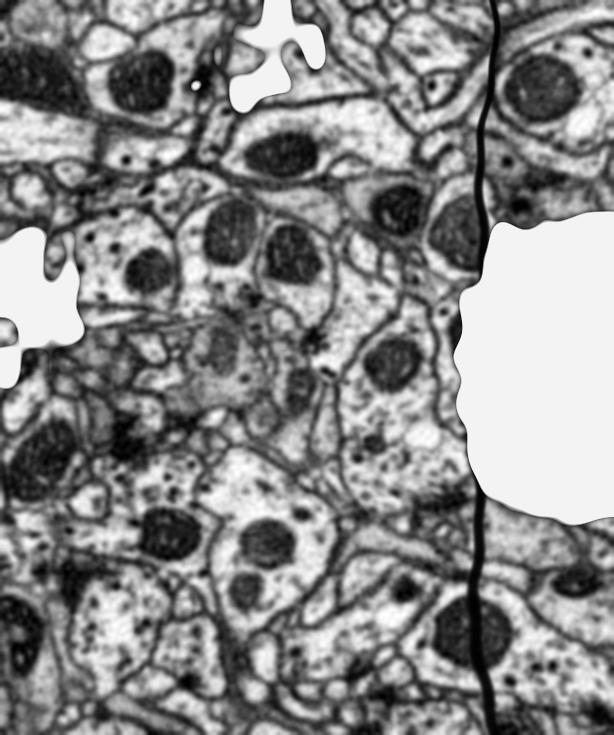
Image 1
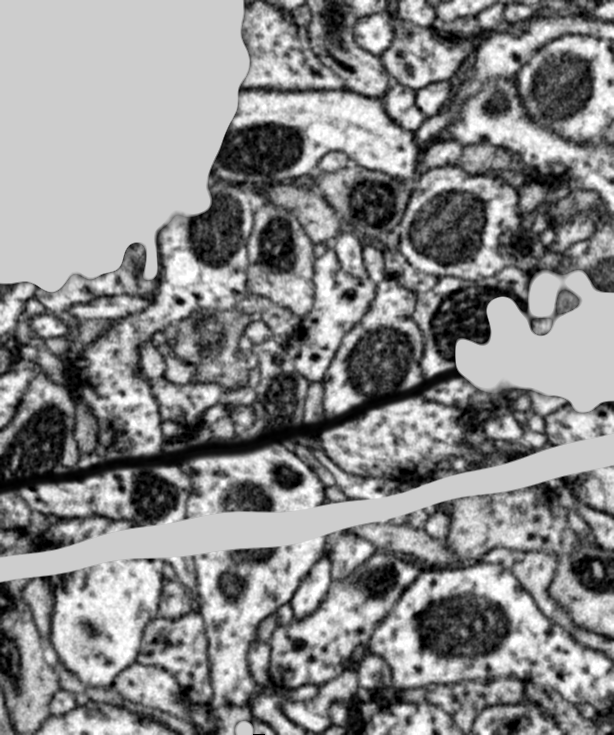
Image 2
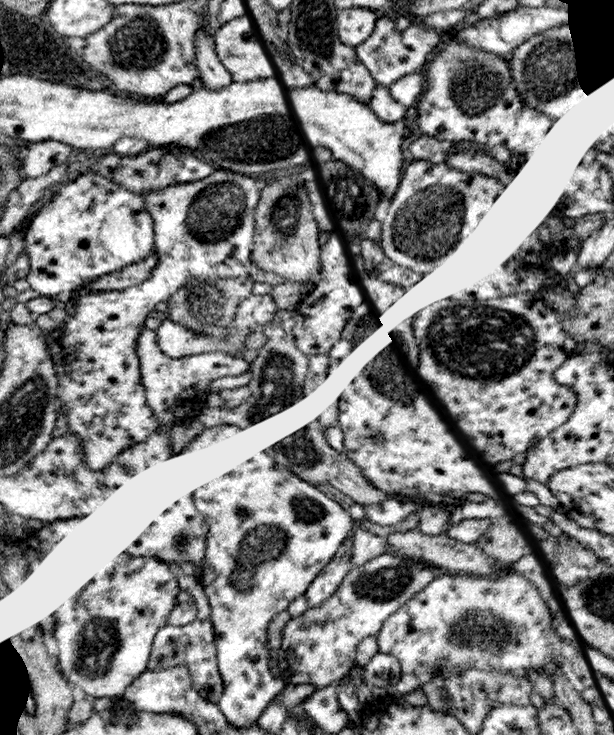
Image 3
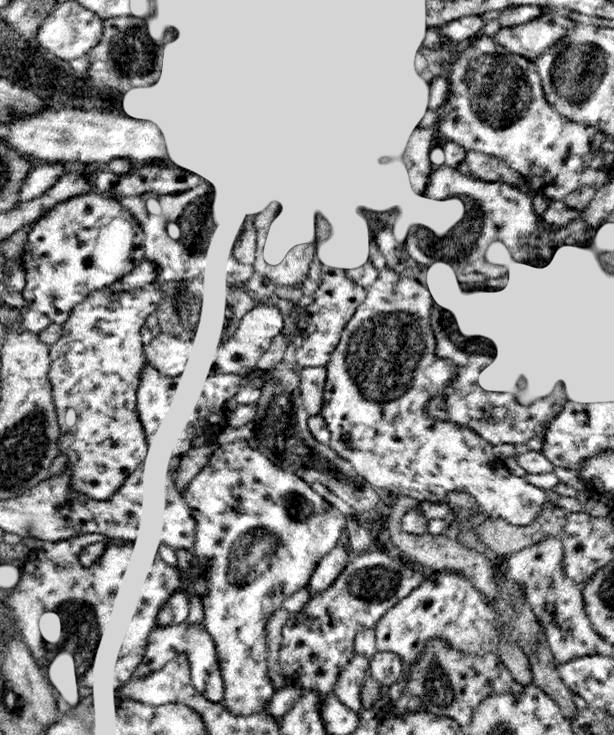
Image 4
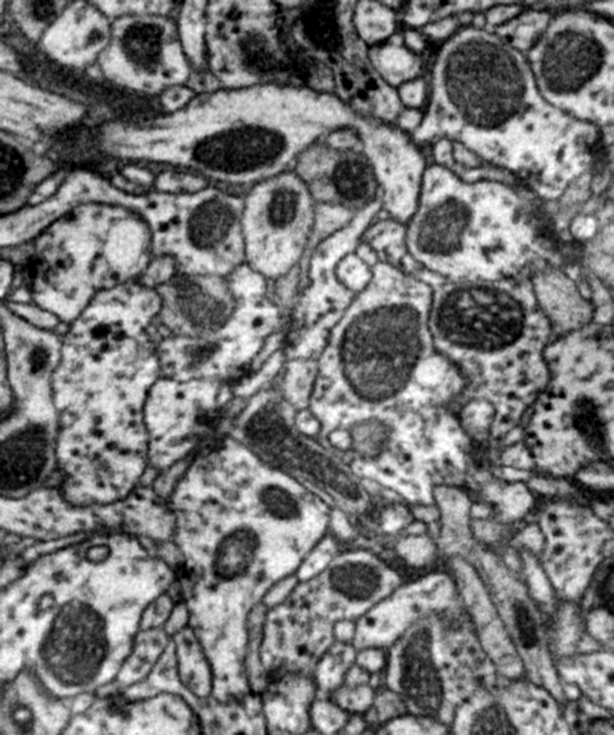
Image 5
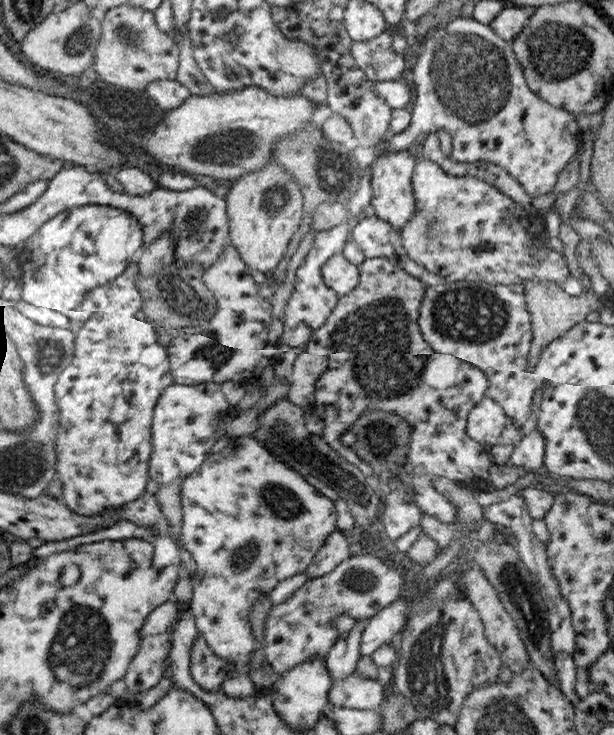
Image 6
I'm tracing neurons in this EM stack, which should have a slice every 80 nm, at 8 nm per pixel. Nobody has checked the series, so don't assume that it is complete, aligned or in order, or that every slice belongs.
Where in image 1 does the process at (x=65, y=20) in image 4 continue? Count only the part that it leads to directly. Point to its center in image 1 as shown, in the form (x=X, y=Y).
(x=103, y=42)

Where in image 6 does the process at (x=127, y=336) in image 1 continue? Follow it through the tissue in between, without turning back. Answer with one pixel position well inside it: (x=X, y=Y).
(x=188, y=419)

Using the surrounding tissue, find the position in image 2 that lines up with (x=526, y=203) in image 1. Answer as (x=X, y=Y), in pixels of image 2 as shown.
(x=542, y=208)

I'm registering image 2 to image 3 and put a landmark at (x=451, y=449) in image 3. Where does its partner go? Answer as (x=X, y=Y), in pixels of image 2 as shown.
(x=416, y=422)

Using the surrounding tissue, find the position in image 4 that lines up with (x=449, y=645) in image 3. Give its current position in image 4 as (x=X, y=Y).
(x=446, y=642)

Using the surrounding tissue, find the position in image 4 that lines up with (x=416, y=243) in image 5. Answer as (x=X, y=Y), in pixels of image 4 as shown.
(x=421, y=244)

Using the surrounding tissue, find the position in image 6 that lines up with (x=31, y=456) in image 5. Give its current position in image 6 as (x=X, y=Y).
(x=42, y=457)

